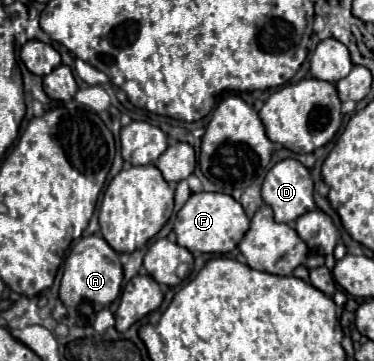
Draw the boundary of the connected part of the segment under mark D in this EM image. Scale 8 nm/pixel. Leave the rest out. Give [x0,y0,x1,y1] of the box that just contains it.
[262,158,316,224]

